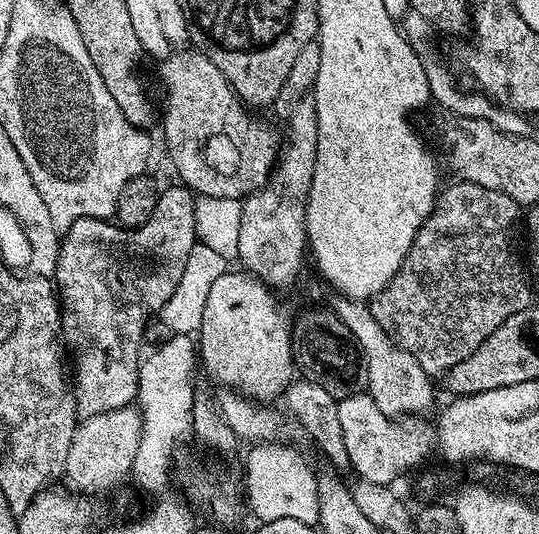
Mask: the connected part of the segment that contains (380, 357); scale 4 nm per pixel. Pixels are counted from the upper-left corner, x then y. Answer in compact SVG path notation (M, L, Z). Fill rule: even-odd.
M340 301L334 307L334 314L344 322L346 329L356 338L360 353L364 357L368 386L366 394L372 398L374 405L382 409L382 413L393 417L420 417L432 407L436 395L432 392L433 376L427 375L415 357L399 345L383 331L378 321L372 316L371 306L360 301Z

